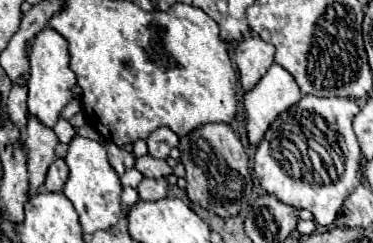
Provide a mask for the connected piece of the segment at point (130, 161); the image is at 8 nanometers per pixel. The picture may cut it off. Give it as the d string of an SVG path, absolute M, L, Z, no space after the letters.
M105 141L105 147L107 147L107 153L109 153L109 163L111 163L111 167L119 173L119 177L121 177L129 167L135 165L135 159L133 159L125 149L117 147L113 141Z

